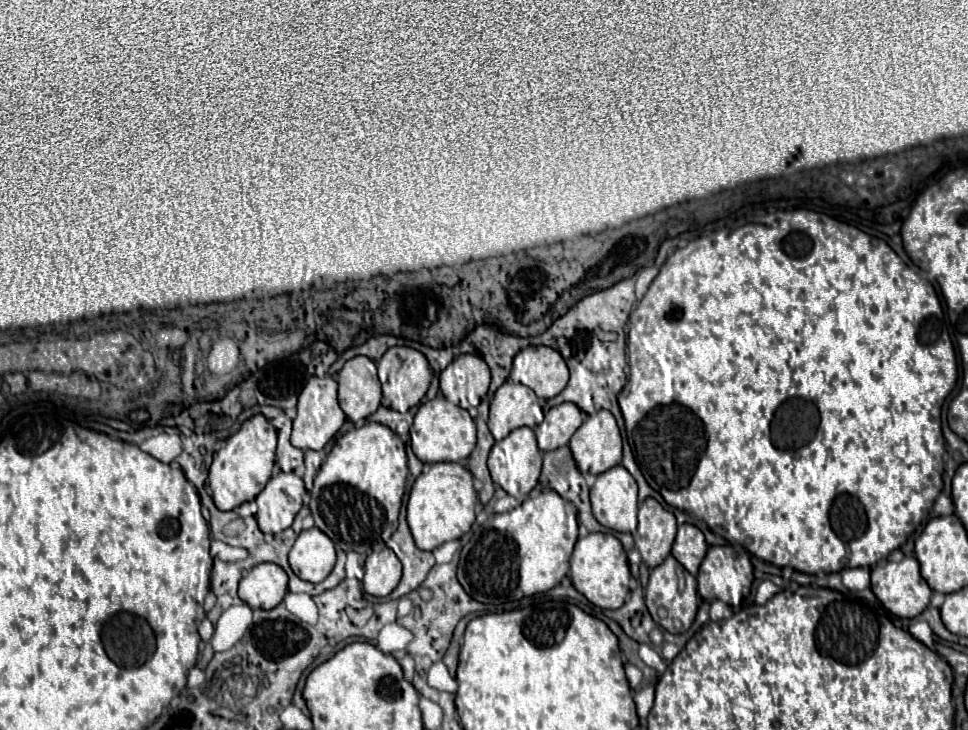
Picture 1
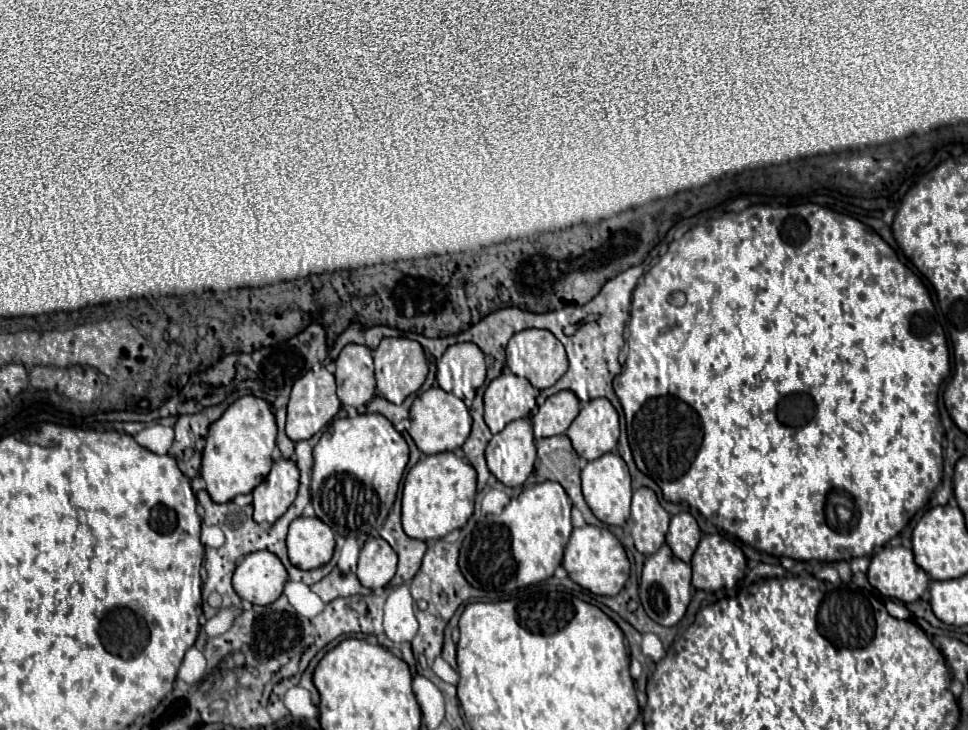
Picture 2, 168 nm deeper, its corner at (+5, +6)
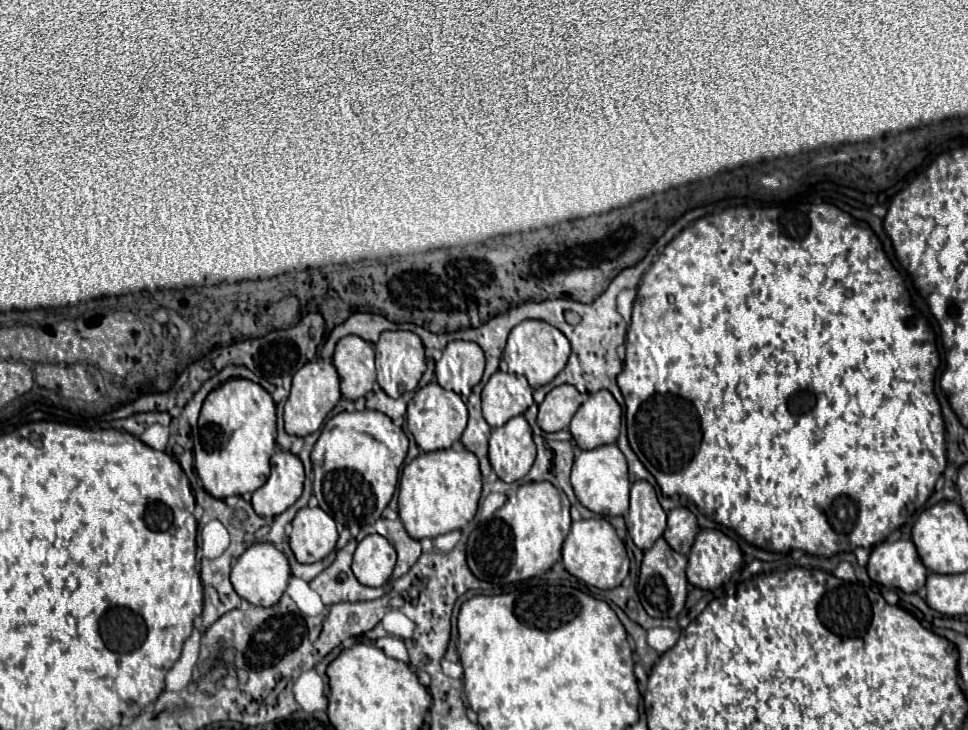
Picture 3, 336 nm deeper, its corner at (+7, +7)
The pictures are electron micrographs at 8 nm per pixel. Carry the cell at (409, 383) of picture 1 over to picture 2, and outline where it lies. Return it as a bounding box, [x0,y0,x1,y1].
[373,338,427,404]

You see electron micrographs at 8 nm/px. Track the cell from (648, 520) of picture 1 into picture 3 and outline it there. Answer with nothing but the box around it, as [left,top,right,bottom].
[625,481,665,551]

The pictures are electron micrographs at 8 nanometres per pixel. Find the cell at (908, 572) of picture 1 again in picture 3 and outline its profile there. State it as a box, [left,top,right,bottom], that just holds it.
[867,541,927,593]

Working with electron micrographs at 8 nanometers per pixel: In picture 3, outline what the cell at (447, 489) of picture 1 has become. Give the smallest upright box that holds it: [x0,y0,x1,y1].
[399,449,483,539]

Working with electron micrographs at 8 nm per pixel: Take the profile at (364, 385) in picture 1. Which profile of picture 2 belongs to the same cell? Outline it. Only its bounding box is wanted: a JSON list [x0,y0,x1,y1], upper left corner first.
[337,344,375,406]

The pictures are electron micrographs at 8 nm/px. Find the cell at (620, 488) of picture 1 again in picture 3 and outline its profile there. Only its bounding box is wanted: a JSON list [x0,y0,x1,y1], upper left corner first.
[571,443,631,517]

